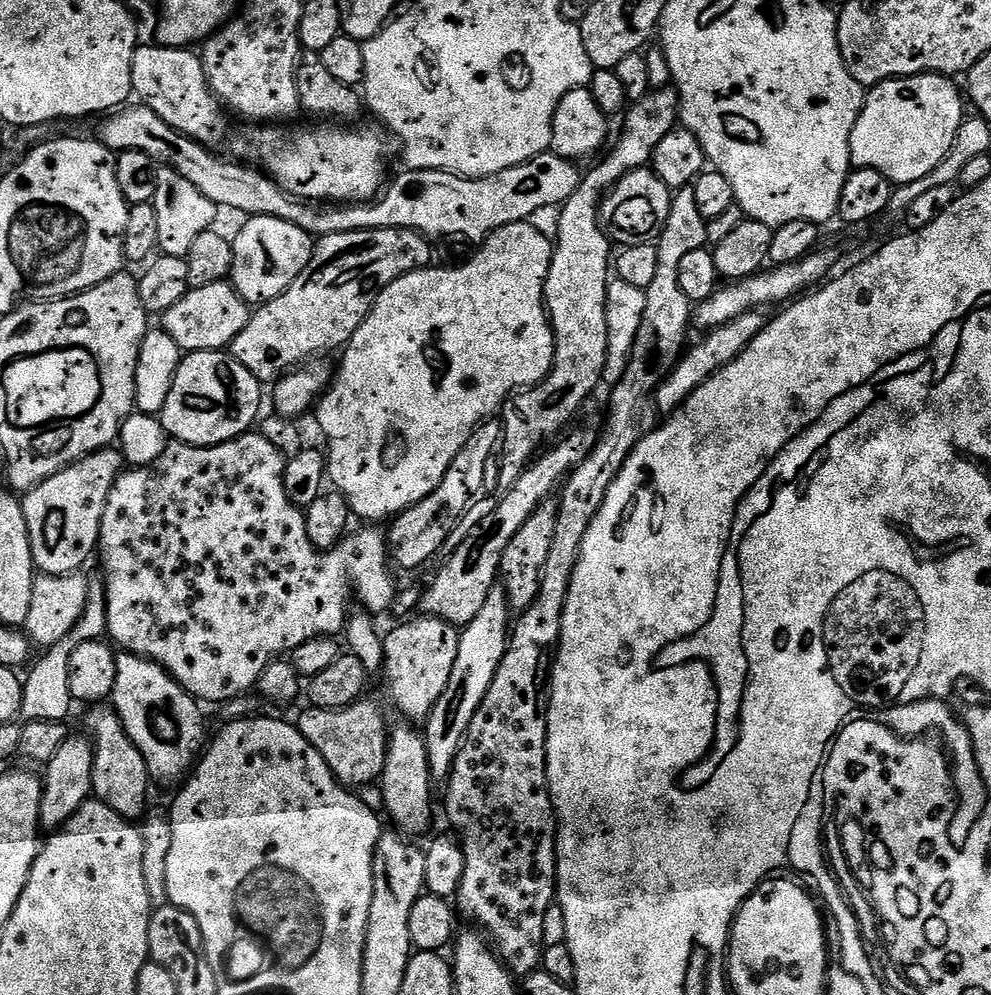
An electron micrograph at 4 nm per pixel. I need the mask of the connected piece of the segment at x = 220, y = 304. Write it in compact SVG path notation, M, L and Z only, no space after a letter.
M228 280L213 282L211 286L189 288L179 302L162 313L162 331L178 342L181 353L219 352L227 349L246 330L250 305L236 293L236 287Z

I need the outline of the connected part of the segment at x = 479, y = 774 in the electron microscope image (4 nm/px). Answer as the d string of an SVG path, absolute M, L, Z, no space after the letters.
M681 188L672 197L670 218L658 241L658 270L654 273L654 282L650 282L646 290L648 301L642 314L642 326L638 326L638 334L634 338L632 357L628 359L628 368L622 378L611 389L608 421L605 422L604 429L599 429L596 444L588 457L573 472L568 473L559 489L554 542L550 542L550 555L546 557L546 570L542 574L538 596L524 612L515 617L511 625L508 649L498 666L498 674L494 674L494 682L490 682L490 690L486 690L486 698L482 698L482 706L478 706L470 722L464 743L460 745L452 763L452 772L446 781L448 793L444 796L444 808L448 811L449 822L456 827L455 835L464 845L466 858L466 870L462 870L460 889L454 897L455 907L463 919L465 916L466 919L481 924L476 926L483 929L487 939L494 945L496 955L516 978L529 976L541 967L546 947L542 938L542 925L546 919L546 910L556 900L556 811L552 805L546 774L546 689L550 684L554 653L560 644L562 614L566 606L566 594L570 590L570 578L578 562L582 538L586 538L586 530L590 530L590 522L594 522L614 478L618 478L634 446L638 446L638 442L657 427L658 409L653 399L654 393L665 376L676 367L676 361L680 359L684 348L684 334L688 330L688 324L690 328L694 320L693 301L688 300L686 294L682 294L682 286L678 286L678 265L685 254L707 244L706 221L702 214L698 214L698 206L694 206L692 189Z

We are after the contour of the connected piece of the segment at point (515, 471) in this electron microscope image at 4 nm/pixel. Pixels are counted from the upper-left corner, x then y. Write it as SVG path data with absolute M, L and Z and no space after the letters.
M671 87L649 91L648 95L627 109L627 114L624 133L613 146L612 153L589 172L585 171L580 188L570 194L565 204L559 205L560 217L556 220L554 251L548 280L544 283L544 303L552 321L552 333L556 335L556 353L546 379L517 391L504 401L502 455L499 457L501 485L514 483L537 452L561 435L560 428L567 429L573 423L572 415L587 402L588 395L596 387L601 387L604 379L606 294L614 245L600 226L602 194L611 190L626 174L651 165L654 150L658 150L658 142L662 142L662 138L666 138L666 134L677 127L677 93Z

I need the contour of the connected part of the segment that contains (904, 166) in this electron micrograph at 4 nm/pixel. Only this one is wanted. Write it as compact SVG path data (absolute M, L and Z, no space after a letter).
M921 74L906 76L898 80L884 80L875 85L865 95L864 108L860 111L858 122L850 134L850 154L852 163L857 168L878 170L885 178L899 186L918 182L918 178L926 178L930 170L950 154L950 146L954 146L954 138L966 119L964 112L965 97L955 88L953 81L939 74Z

